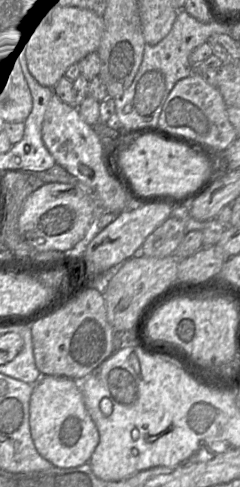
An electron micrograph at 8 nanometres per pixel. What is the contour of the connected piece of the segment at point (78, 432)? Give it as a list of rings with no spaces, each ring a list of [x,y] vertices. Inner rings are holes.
[[[41,376],[29,401],[29,427],[37,452],[54,467],[86,464],[99,442],[97,428],[83,401],[80,382],[67,377]]]

